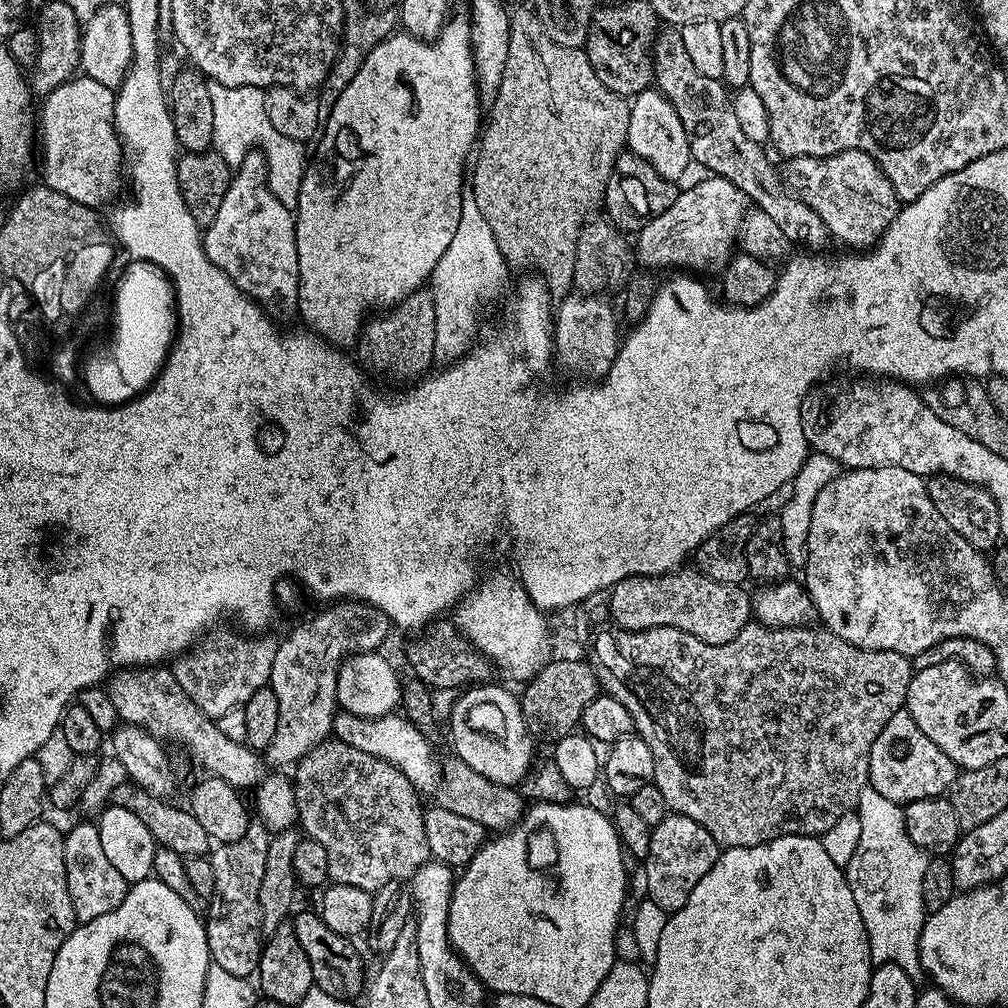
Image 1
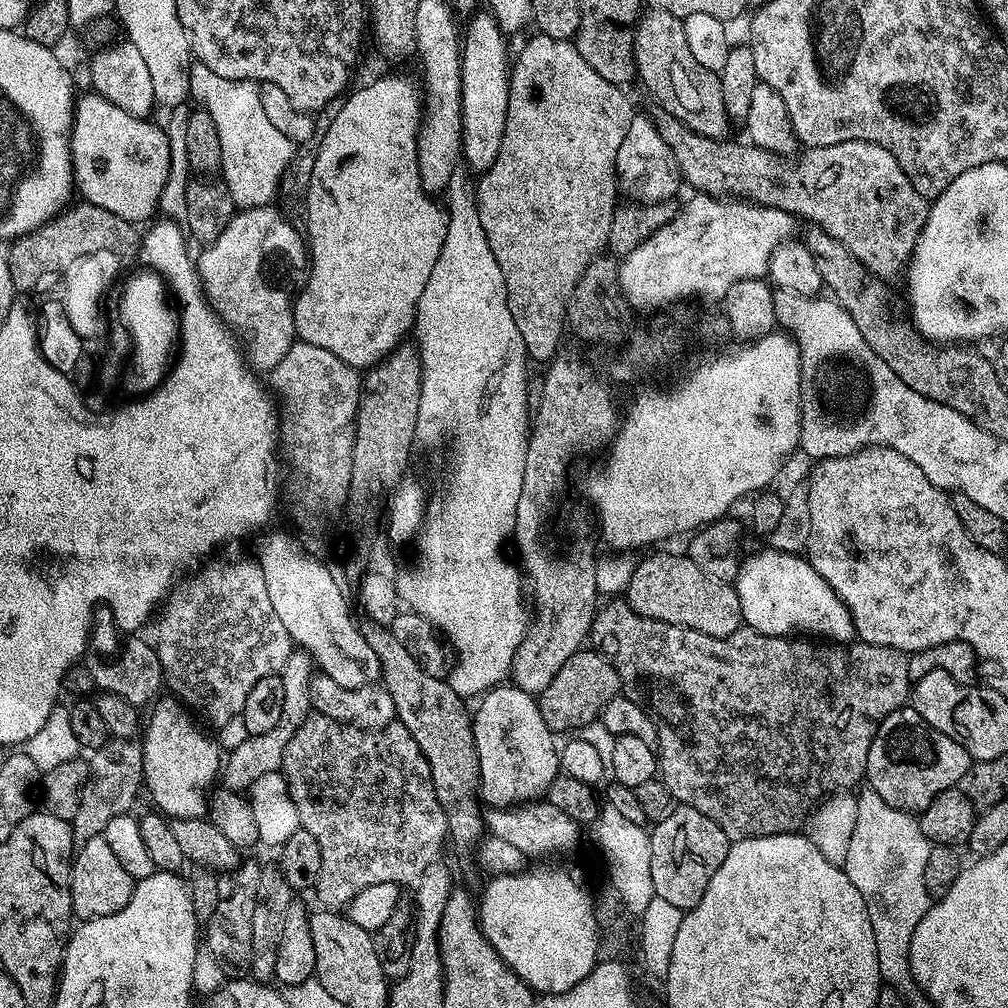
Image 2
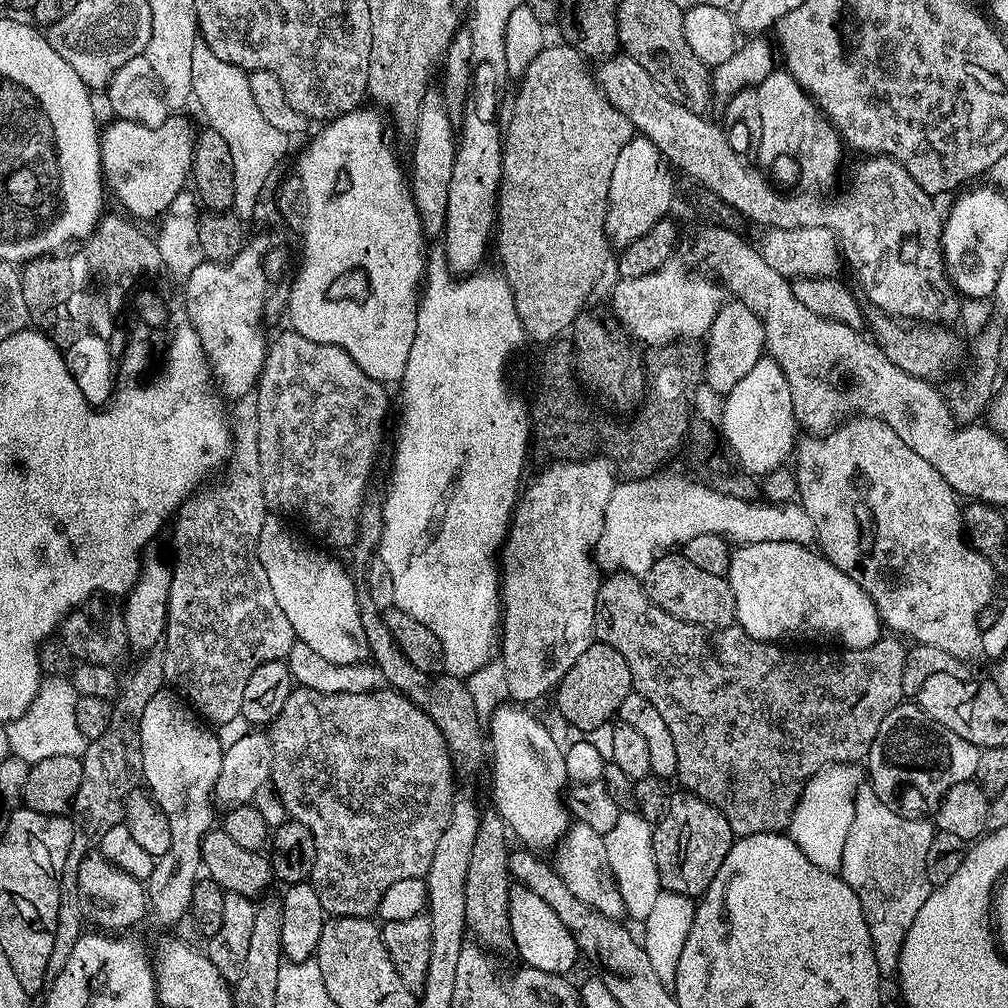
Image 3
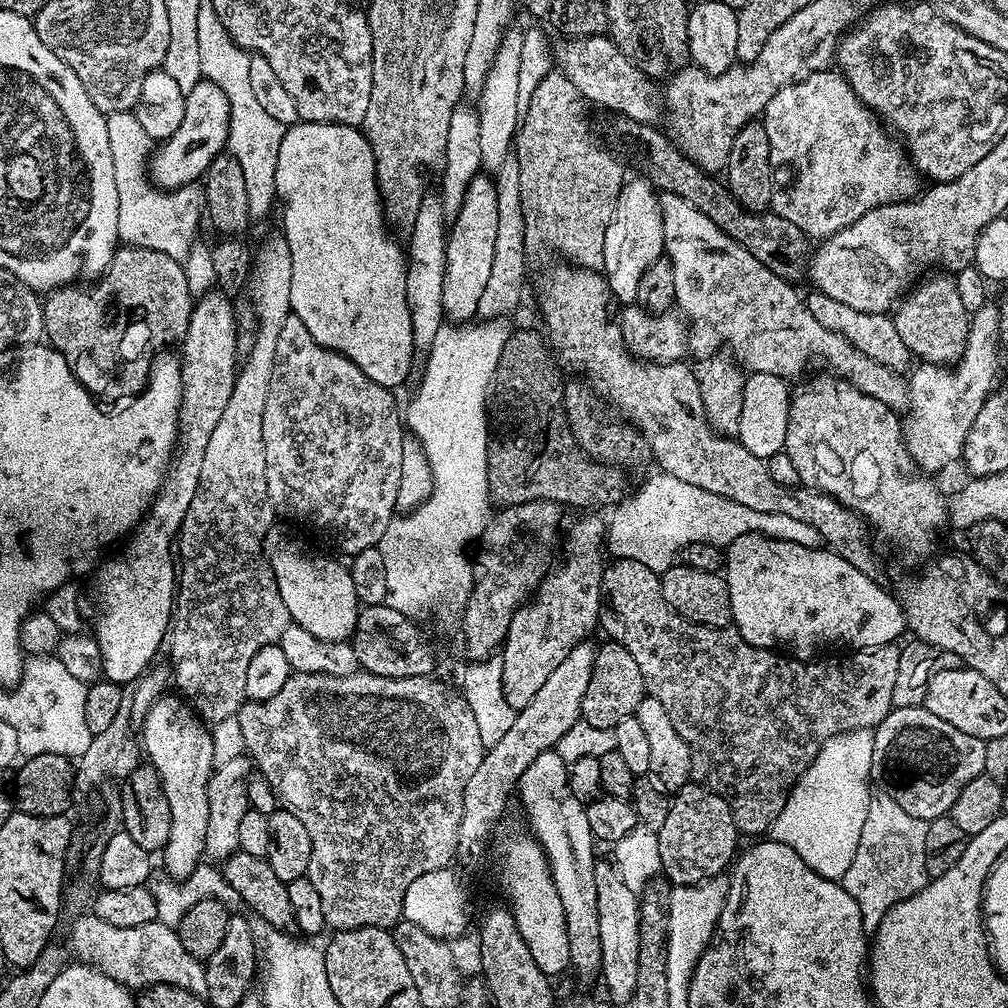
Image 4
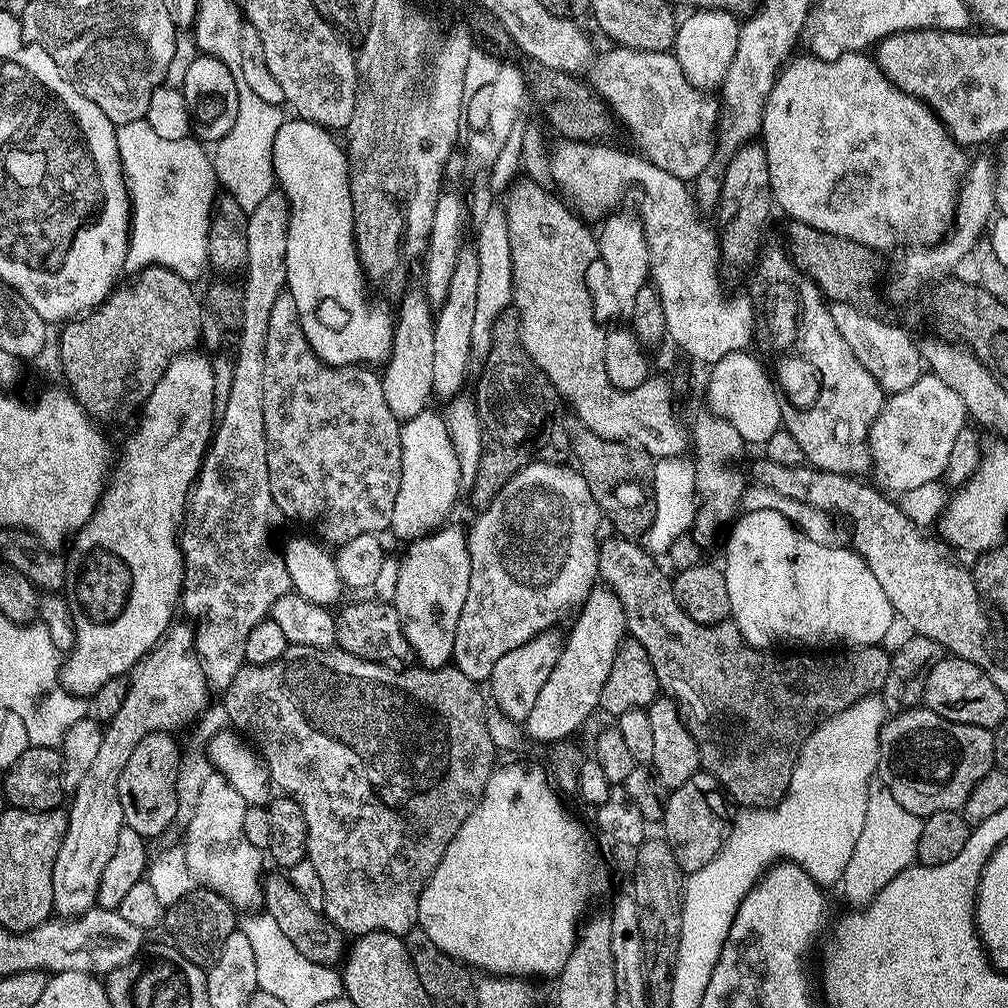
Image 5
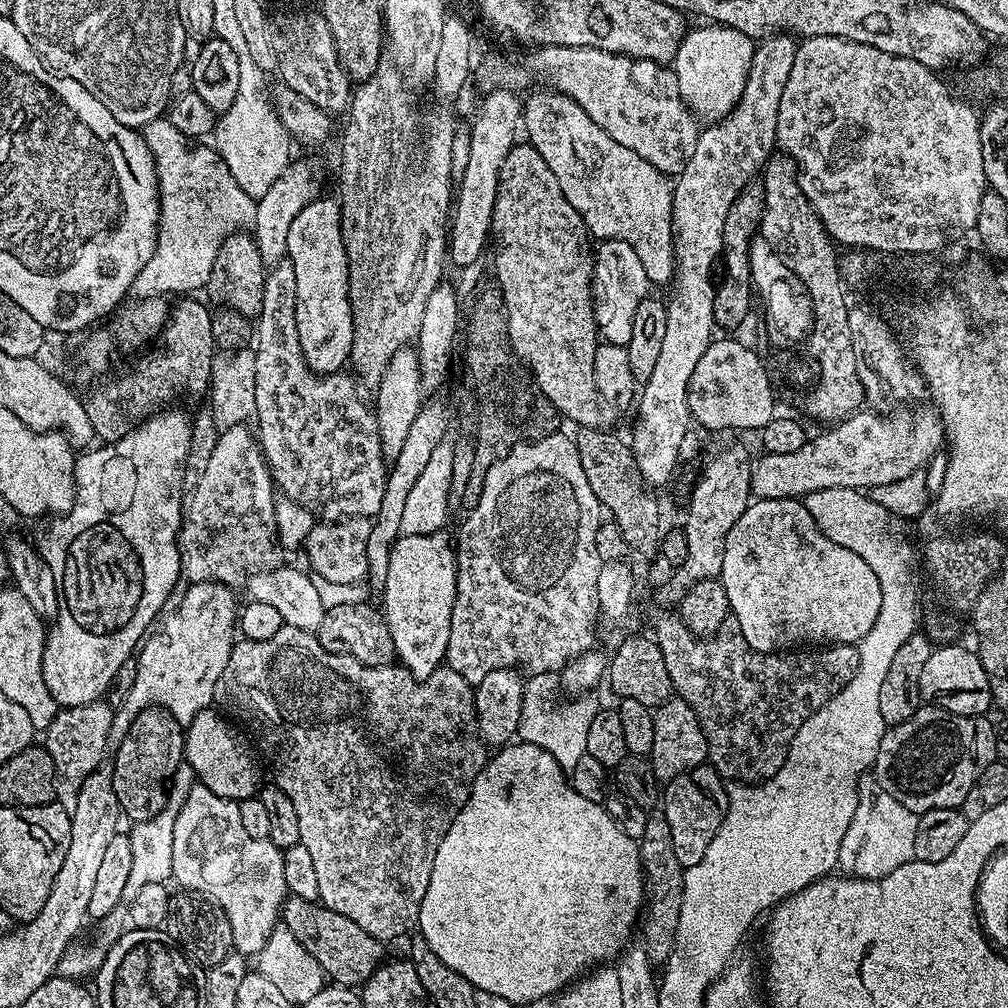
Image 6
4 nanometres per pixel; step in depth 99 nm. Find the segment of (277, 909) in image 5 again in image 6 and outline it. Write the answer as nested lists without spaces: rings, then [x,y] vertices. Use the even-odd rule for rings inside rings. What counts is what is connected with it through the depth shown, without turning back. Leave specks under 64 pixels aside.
[[[289,895],[282,909],[282,924],[317,960],[325,977],[333,985],[359,989],[385,963],[385,945],[378,938],[366,934],[362,926],[338,914],[338,910],[330,910],[315,900]]]

